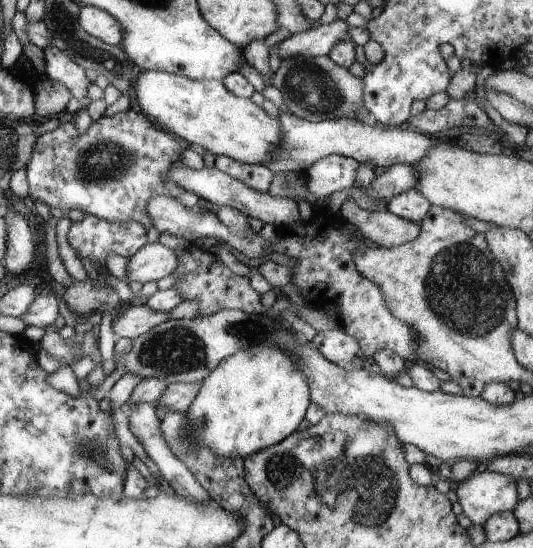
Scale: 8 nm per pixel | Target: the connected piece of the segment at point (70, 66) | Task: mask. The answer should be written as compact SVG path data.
M47 46L42 51L45 54L44 74L49 80L65 84L72 97L78 100L88 96L89 84L93 84L94 81L89 80L83 66L79 66L73 58L69 58L69 54L65 54L63 50L59 50L56 46Z

